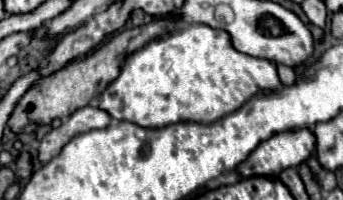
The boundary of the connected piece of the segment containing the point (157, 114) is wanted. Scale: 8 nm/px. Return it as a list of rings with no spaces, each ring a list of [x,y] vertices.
[[[189,24],[127,56],[119,78],[101,94],[99,108],[117,120],[145,128],[163,128],[175,122],[209,124],[225,114],[233,114],[253,94],[277,90],[277,86],[281,86],[277,68],[269,60],[237,52],[225,30]]]

